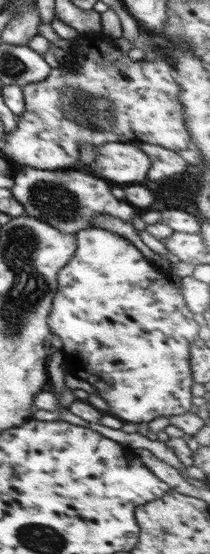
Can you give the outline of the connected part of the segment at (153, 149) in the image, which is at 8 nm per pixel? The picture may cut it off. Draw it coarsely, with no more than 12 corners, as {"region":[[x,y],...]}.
{"region":[[139,141],[133,143],[150,158],[149,180],[187,170],[177,151]]}

